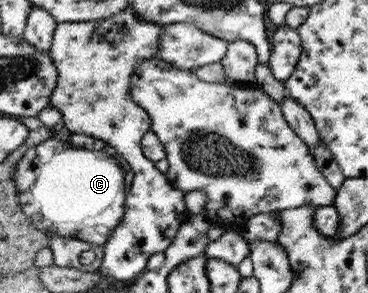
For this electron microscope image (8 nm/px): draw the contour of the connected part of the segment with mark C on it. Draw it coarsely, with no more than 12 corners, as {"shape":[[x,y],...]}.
{"shape":[[55,137],[17,163],[47,234],[105,246],[125,221],[128,172]]}

